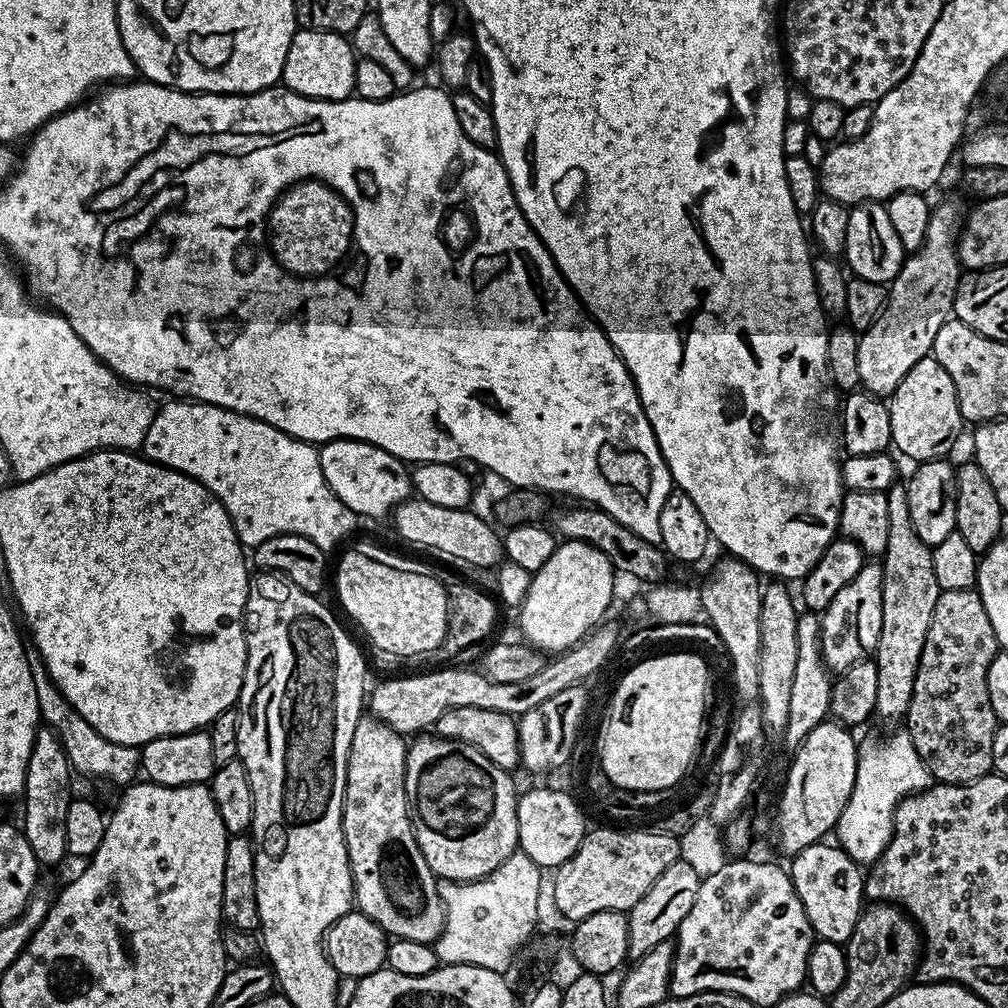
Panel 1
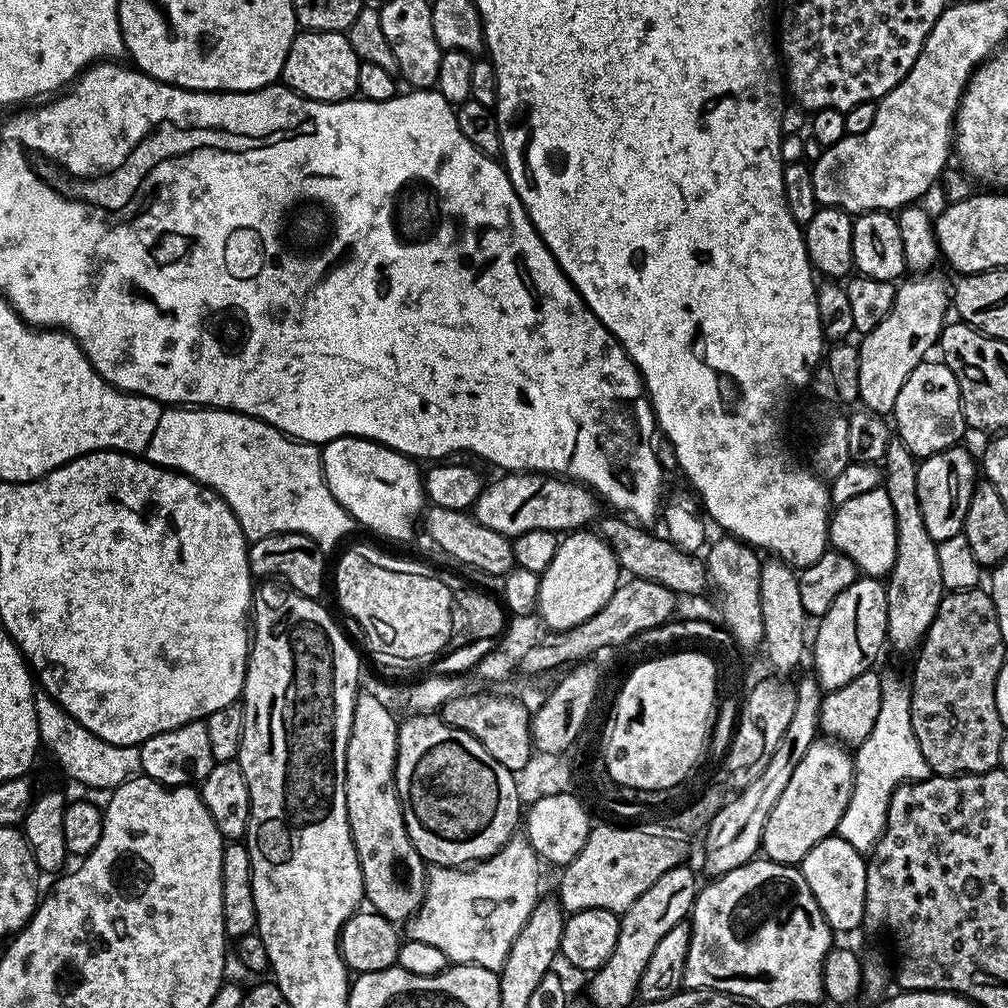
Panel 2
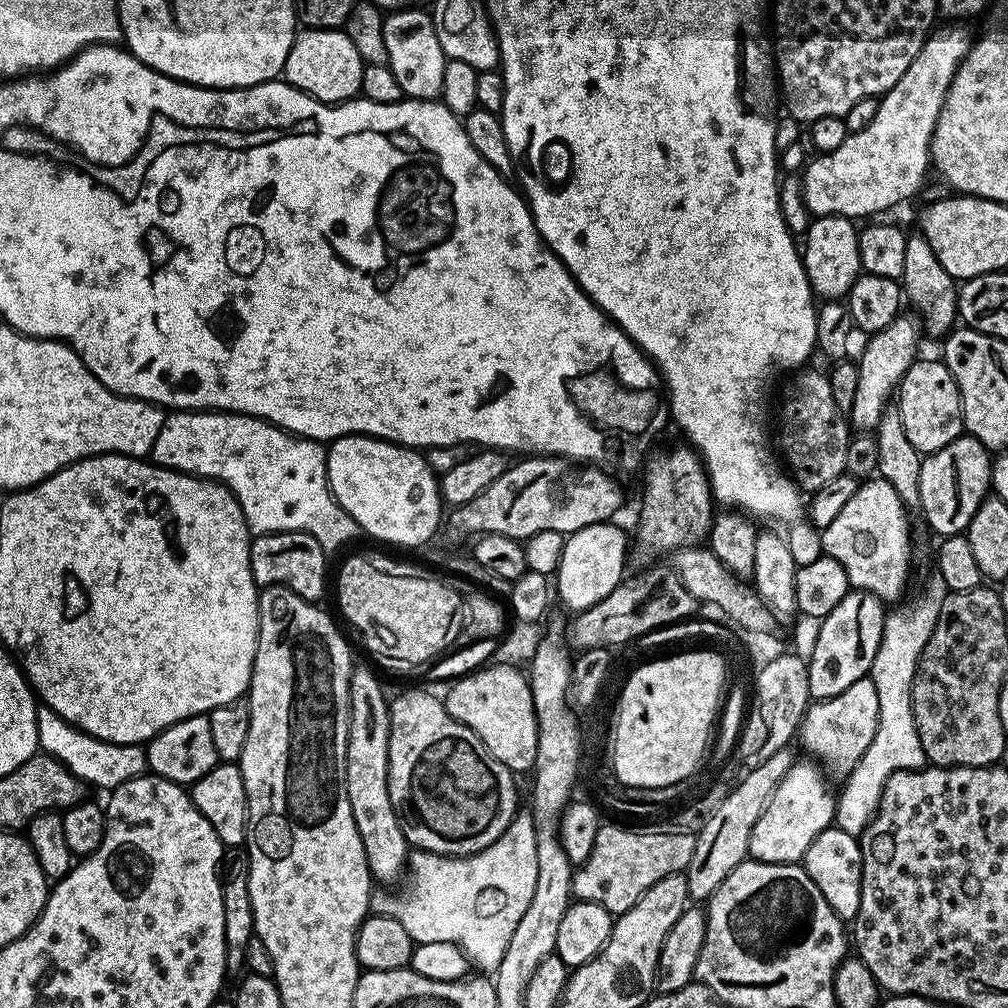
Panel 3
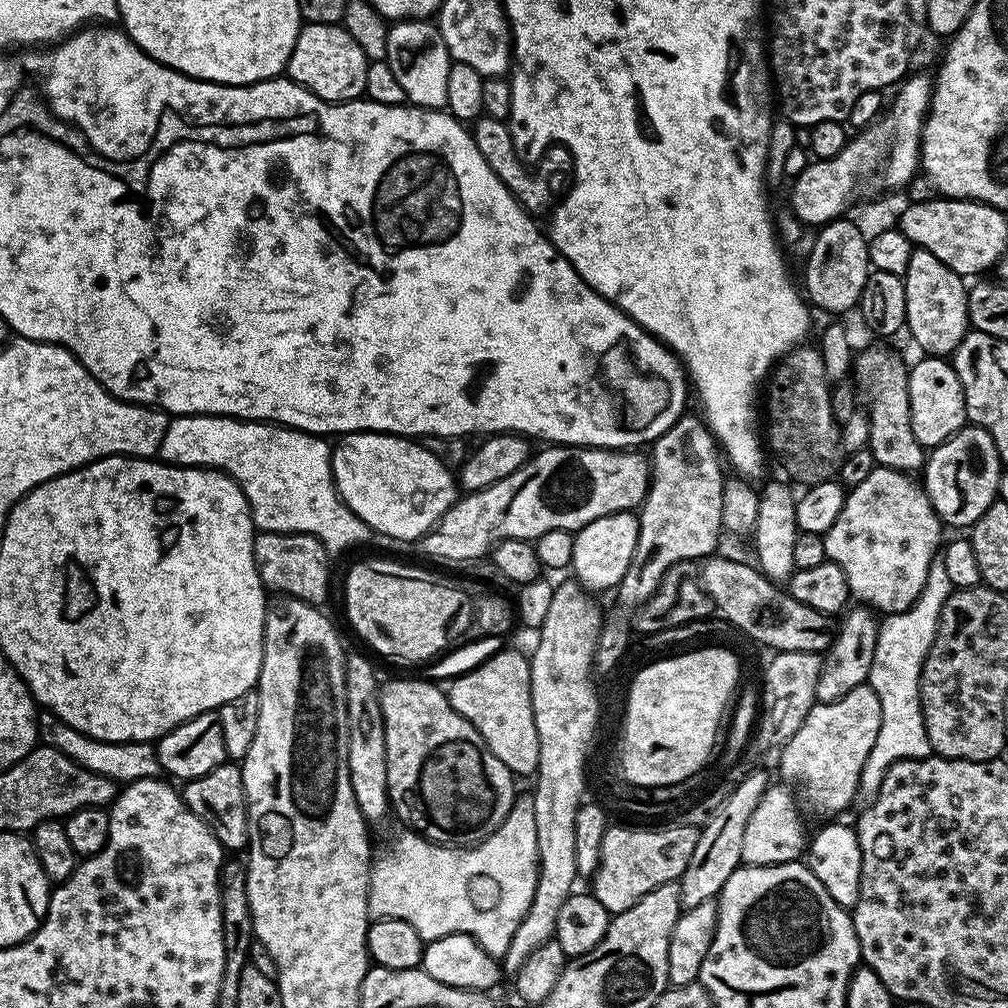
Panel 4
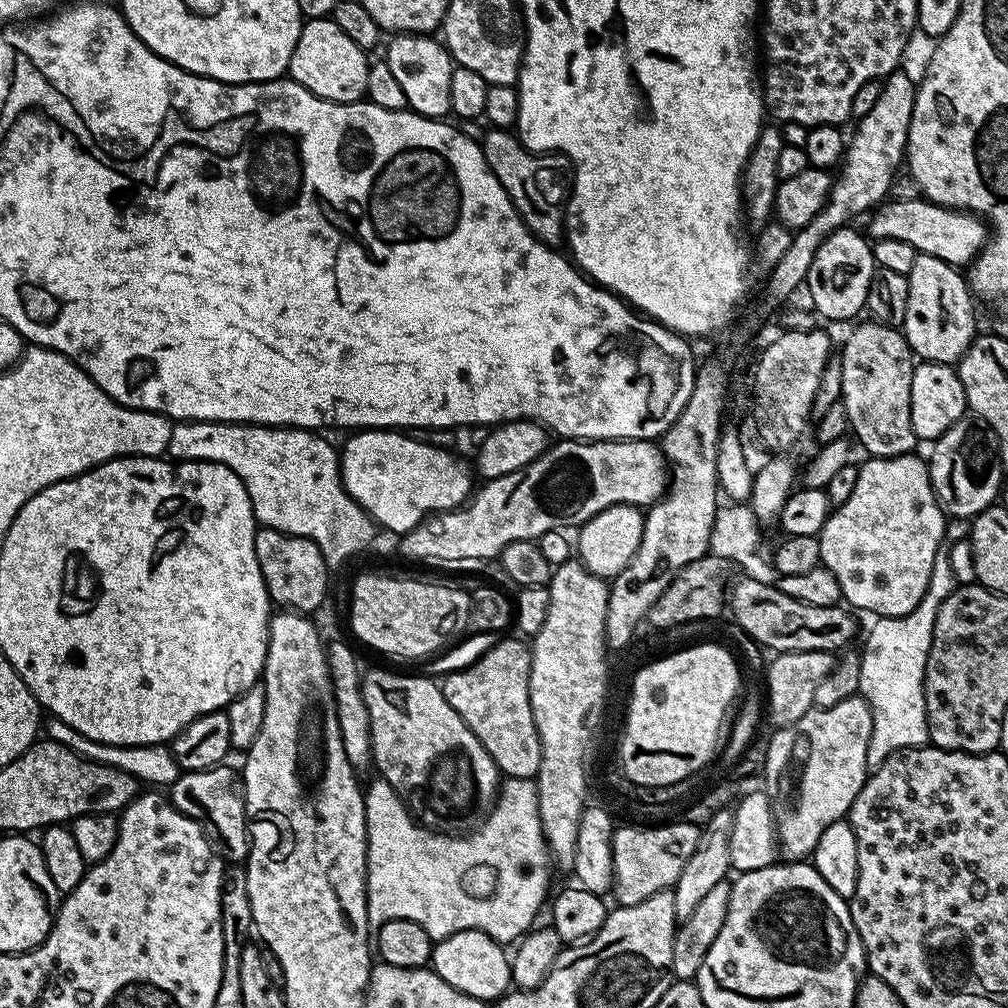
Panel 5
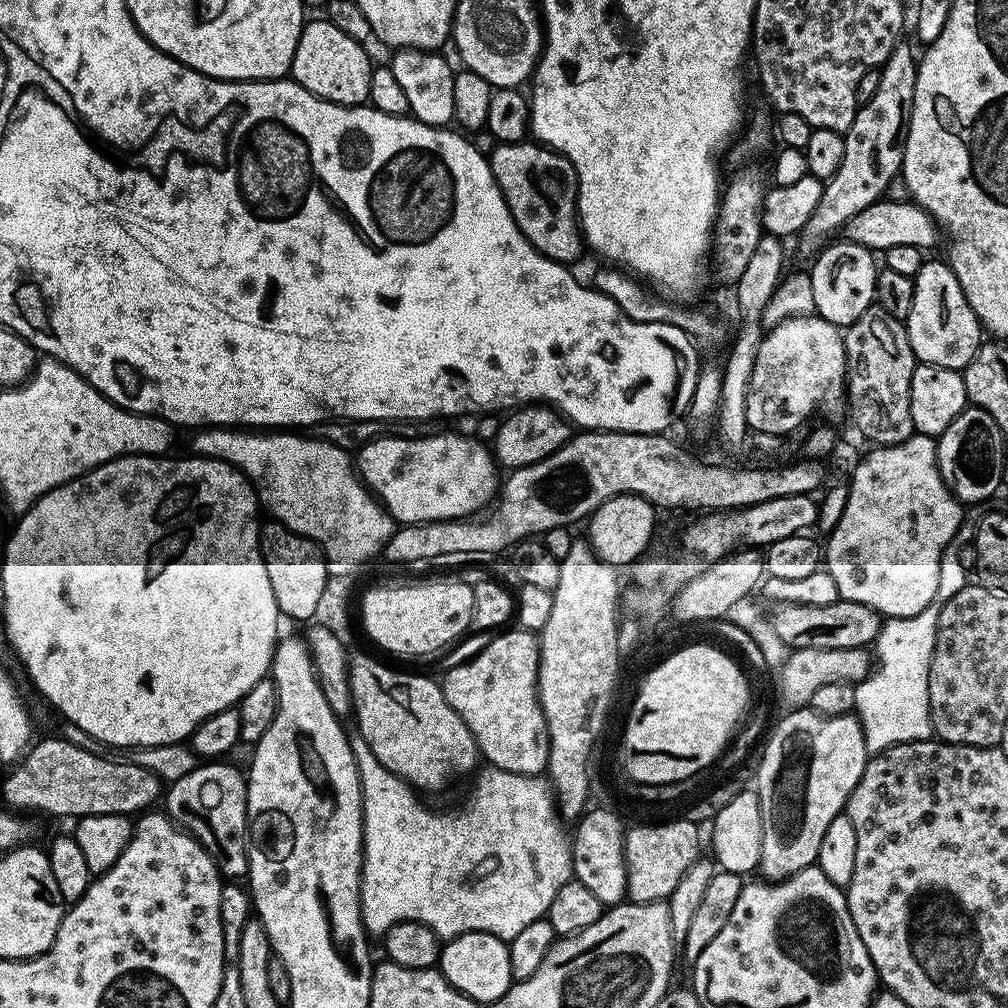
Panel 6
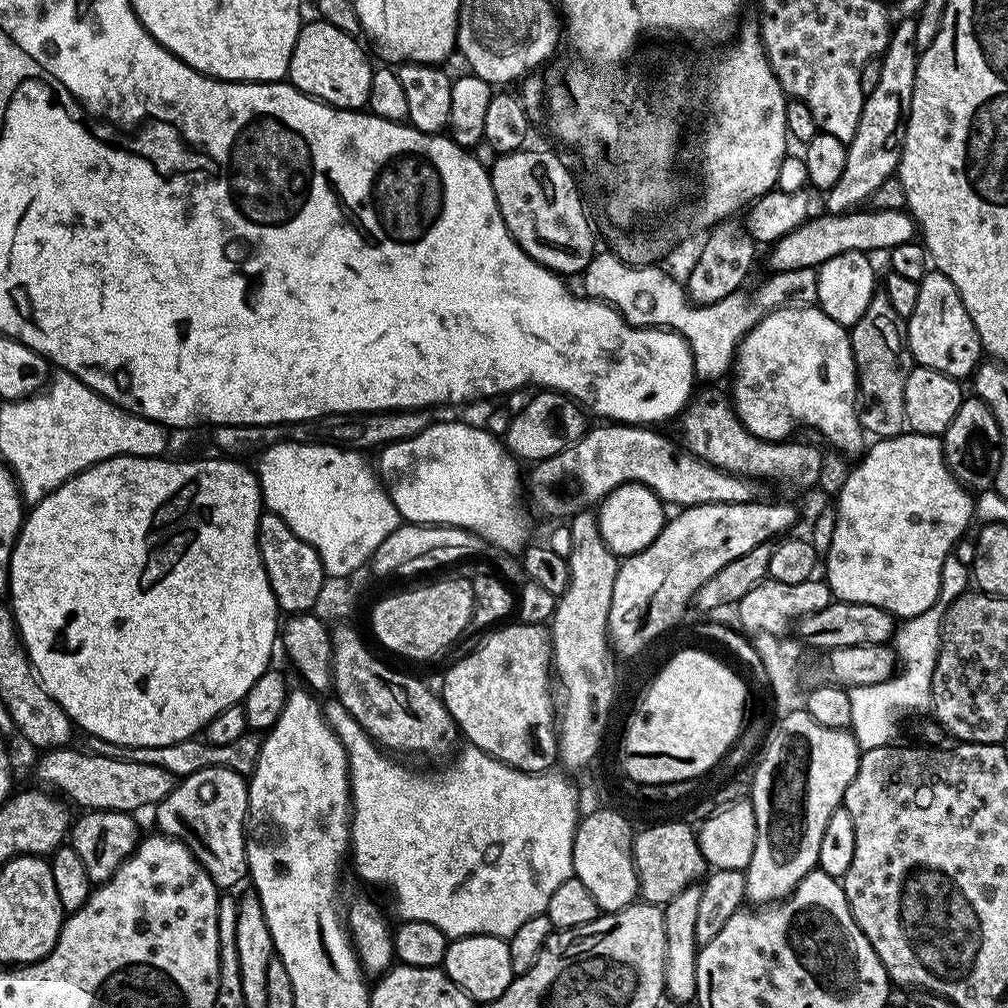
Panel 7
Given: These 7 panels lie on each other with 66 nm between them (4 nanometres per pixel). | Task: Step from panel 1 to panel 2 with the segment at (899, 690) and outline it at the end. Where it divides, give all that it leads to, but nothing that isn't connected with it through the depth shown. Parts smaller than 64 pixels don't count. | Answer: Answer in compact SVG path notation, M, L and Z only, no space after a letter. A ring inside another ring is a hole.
M898 438L888 441L888 449L882 461L882 487L890 494L890 506L894 506L894 522L898 530L898 550L894 558L894 566L886 577L888 590L888 639L900 652L911 653L919 649L921 640L928 632L930 622L934 622L934 614L940 605L940 599L946 595L942 582L942 566L938 558L938 542L930 538L926 531L926 522L922 522L922 506L918 502L918 460L912 451Z

